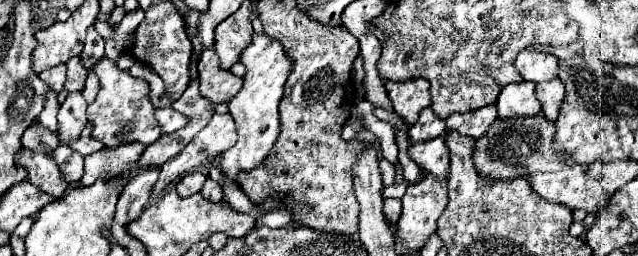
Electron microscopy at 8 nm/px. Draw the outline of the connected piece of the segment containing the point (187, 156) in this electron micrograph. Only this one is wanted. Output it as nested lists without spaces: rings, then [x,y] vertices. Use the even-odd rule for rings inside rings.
[[[216,114],[210,124],[202,128],[178,156],[170,158],[170,162],[164,162],[160,178],[156,180],[150,198],[160,196],[166,186],[180,180],[184,174],[194,172],[196,168],[216,160],[220,154],[234,146],[236,138],[238,132],[234,126],[234,118],[230,114]]]

